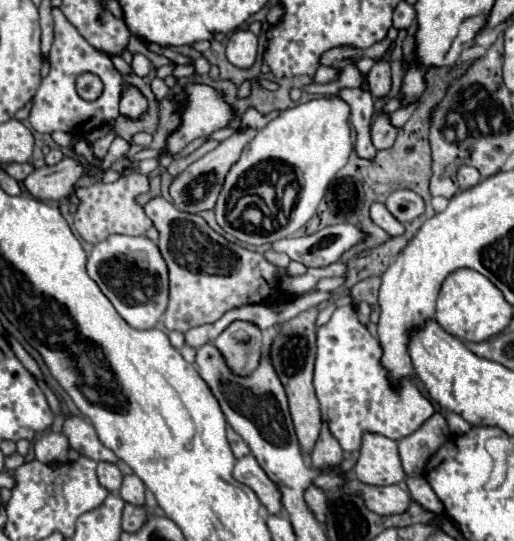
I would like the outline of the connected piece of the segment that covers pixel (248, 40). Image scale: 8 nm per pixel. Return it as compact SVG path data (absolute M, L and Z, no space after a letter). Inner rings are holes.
M247 28L235 30L227 40L227 58L231 64L239 68L249 68L257 58L257 50L259 50L259 40Z

